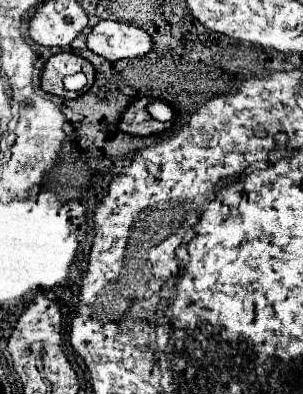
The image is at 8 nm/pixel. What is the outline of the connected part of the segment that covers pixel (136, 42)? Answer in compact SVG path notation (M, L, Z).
M101 20L87 36L87 48L113 62L151 52L153 38L139 26L115 20Z

